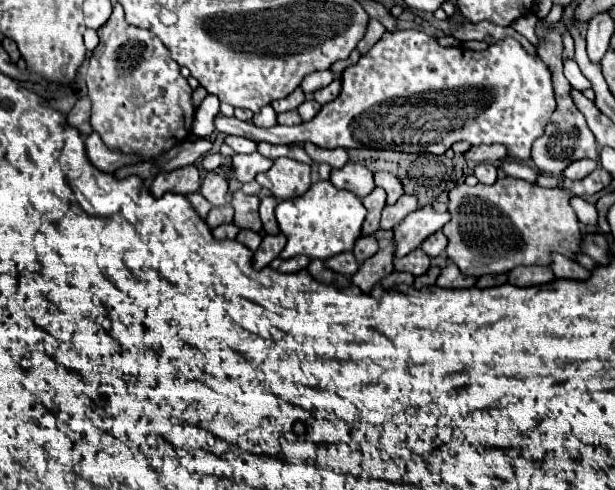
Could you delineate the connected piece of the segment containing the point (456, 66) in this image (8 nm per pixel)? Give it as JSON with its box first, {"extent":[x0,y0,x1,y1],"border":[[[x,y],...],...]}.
{"extent":[215,31,555,161],"border":[[[397,31],[385,33],[361,59],[347,67],[341,75],[343,89],[337,99],[321,107],[317,117],[309,123],[295,127],[275,125],[269,129],[257,127],[251,121],[239,121],[237,117],[215,117],[215,129],[225,135],[241,135],[257,143],[315,143],[325,149],[393,149],[393,151],[417,151],[443,155],[457,141],[469,141],[471,145],[501,143],[509,149],[509,157],[527,161],[531,145],[541,137],[545,121],[555,109],[555,91],[551,81],[551,69],[539,55],[527,53],[513,37],[499,39],[485,51],[471,51],[465,47],[441,47],[435,37],[421,31]]]}

